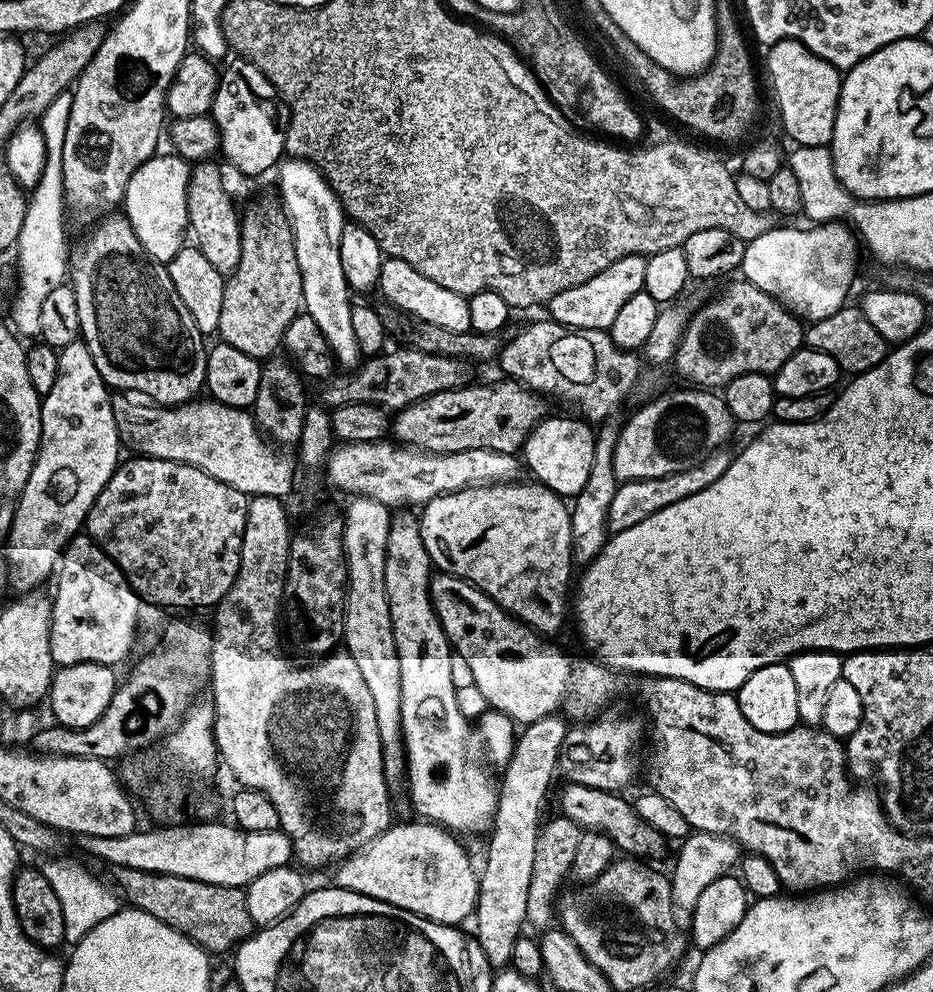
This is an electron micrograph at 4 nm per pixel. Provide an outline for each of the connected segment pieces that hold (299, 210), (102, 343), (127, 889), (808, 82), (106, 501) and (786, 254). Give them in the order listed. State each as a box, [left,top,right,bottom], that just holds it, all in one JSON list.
[[279,158,362,369],[70,214,209,406],[110,866,254,954],[764,40,841,146],[87,455,249,609],[739,223,858,322]]

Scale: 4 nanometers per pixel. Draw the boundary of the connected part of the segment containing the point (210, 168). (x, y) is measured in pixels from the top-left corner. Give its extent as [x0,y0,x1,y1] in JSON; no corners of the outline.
[187,158,241,276]

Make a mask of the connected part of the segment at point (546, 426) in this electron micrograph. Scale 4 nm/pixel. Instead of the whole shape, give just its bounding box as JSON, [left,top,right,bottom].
[522,416,596,498]

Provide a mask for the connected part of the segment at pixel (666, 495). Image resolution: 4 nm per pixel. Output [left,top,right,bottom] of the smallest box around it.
[608,450,732,534]

